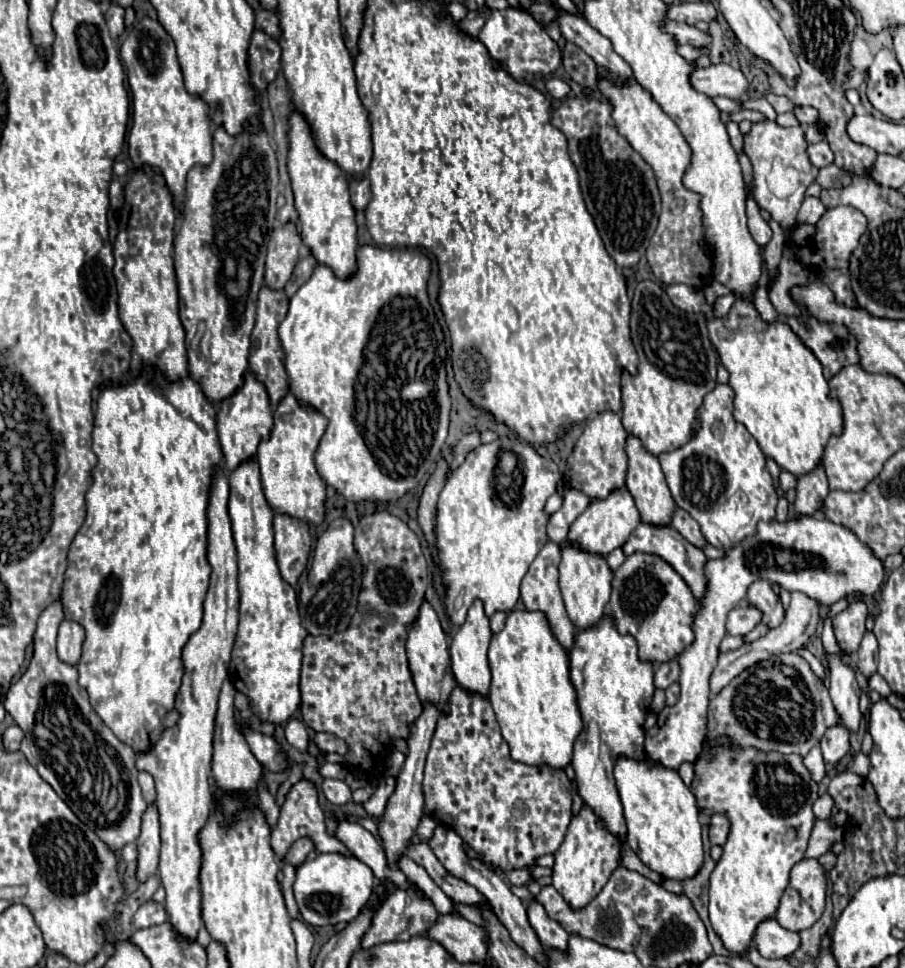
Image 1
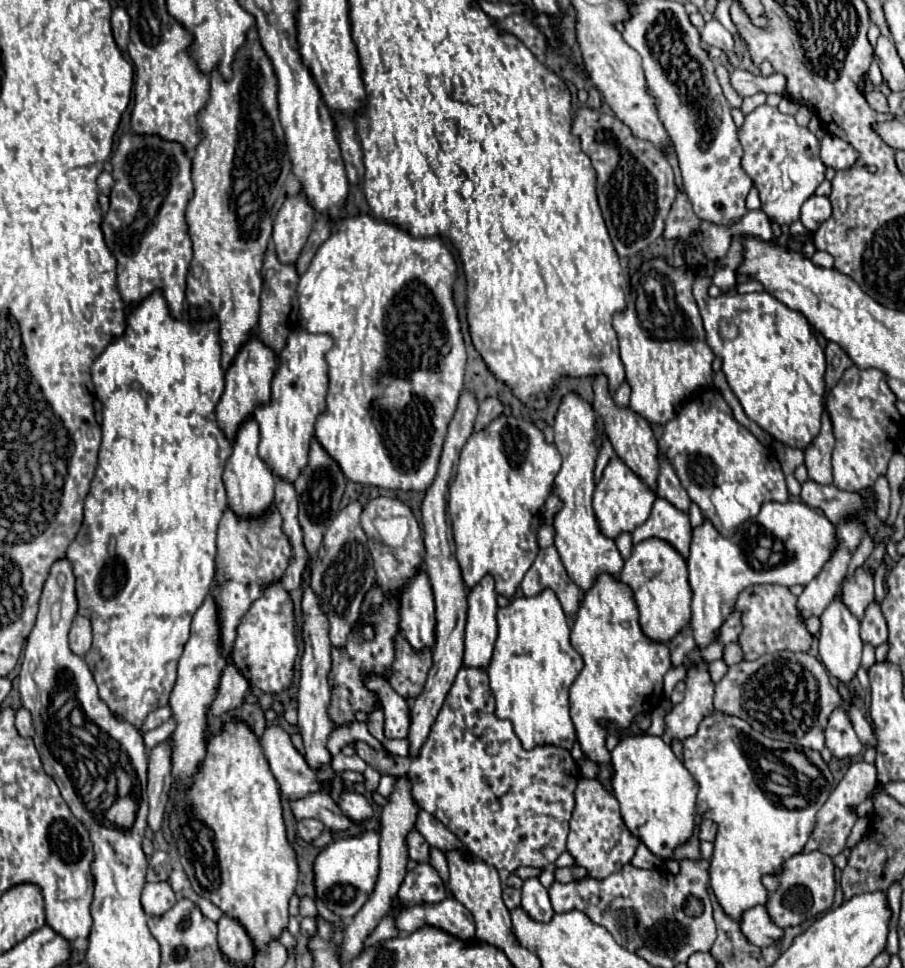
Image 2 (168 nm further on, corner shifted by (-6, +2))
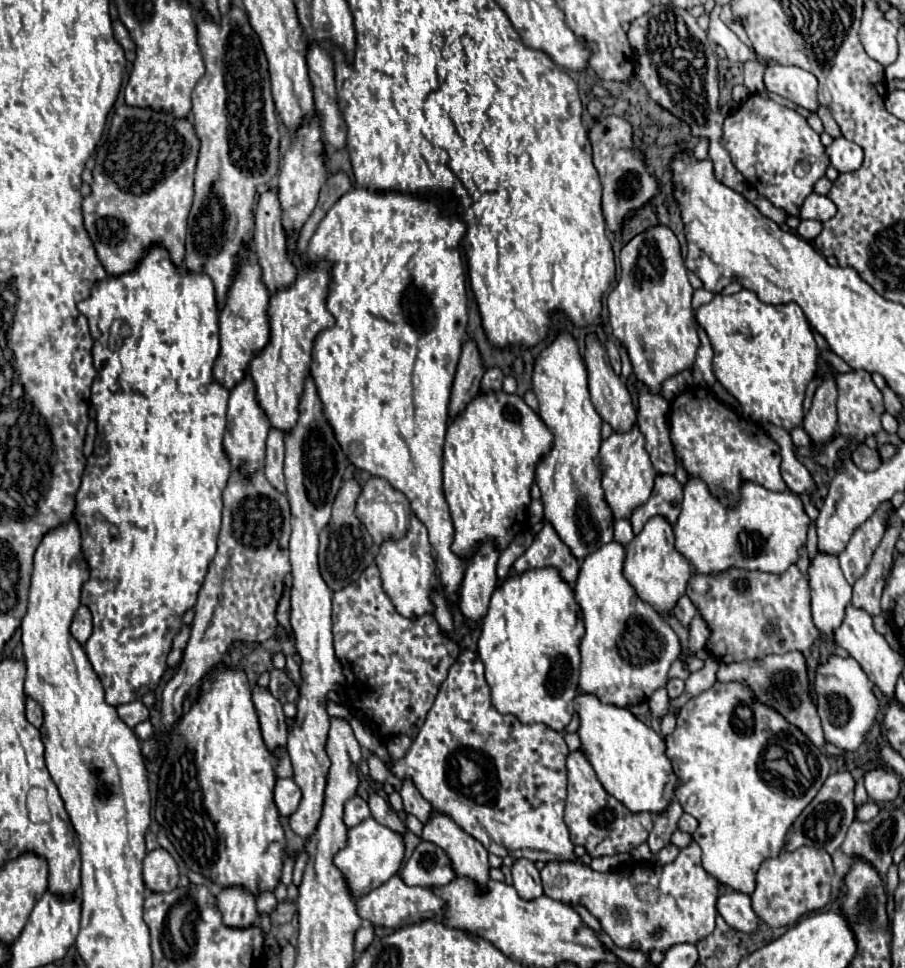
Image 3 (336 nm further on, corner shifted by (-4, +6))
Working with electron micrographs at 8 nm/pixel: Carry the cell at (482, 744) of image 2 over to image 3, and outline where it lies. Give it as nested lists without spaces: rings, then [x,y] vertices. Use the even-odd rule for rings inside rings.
[[[465,649],[465,653],[461,653],[449,667],[449,675],[439,687],[439,695],[413,745],[405,757],[391,759],[389,771],[399,781],[411,779],[435,811],[451,817],[493,855],[509,855],[515,859],[525,857],[533,863],[577,861],[569,829],[563,823],[563,807],[567,799],[567,755],[569,749],[563,741],[563,733],[555,733],[541,723],[523,725],[517,717],[497,713],[491,705],[483,663],[477,653]]]

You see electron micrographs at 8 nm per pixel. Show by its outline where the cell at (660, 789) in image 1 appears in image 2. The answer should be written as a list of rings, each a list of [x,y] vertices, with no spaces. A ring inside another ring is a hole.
[[[621,735],[611,751],[611,787],[619,801],[627,829],[639,837],[651,853],[669,859],[673,849],[695,831],[697,783],[685,765],[673,755],[669,743],[657,735]]]

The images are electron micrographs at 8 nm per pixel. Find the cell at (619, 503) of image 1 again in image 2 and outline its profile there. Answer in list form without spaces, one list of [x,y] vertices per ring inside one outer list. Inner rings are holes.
[[[611,457],[607,467],[603,469],[603,477],[597,483],[597,489],[593,495],[593,509],[603,533],[615,539],[619,533],[633,531],[635,527],[643,525],[651,513],[655,497],[657,495],[643,483],[641,477],[637,477],[619,457]]]

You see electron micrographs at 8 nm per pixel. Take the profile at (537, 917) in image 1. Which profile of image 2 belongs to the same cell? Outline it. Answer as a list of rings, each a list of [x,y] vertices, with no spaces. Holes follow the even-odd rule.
[[[537,877],[525,879],[521,887],[521,907],[535,919],[535,921],[549,921],[555,911],[551,907],[547,889],[539,883]]]

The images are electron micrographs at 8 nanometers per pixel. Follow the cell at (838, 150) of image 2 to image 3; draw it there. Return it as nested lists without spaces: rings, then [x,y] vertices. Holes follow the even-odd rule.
[[[837,137],[827,147],[827,157],[829,157],[831,165],[839,173],[847,173],[847,171],[855,171],[855,169],[861,167],[861,163],[863,163],[863,149],[857,143],[847,141],[845,137]]]

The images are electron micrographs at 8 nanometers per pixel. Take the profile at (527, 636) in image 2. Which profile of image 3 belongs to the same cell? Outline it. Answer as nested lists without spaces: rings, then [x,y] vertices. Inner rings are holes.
[[[551,567],[531,569],[523,575],[507,577],[493,593],[489,613],[481,625],[477,653],[485,665],[485,677],[491,687],[493,707],[501,715],[515,715],[521,723],[543,723],[553,731],[565,731],[569,725],[577,697],[579,679],[579,637],[583,635],[583,619],[575,605],[571,587],[561,581]]]

